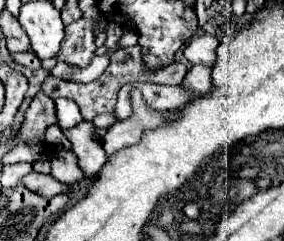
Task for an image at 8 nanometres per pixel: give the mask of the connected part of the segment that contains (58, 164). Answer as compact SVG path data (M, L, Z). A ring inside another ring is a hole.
M61 151L51 157L51 175L59 181L65 181L73 185L75 181L83 179L83 171L77 163L77 157L73 151Z

